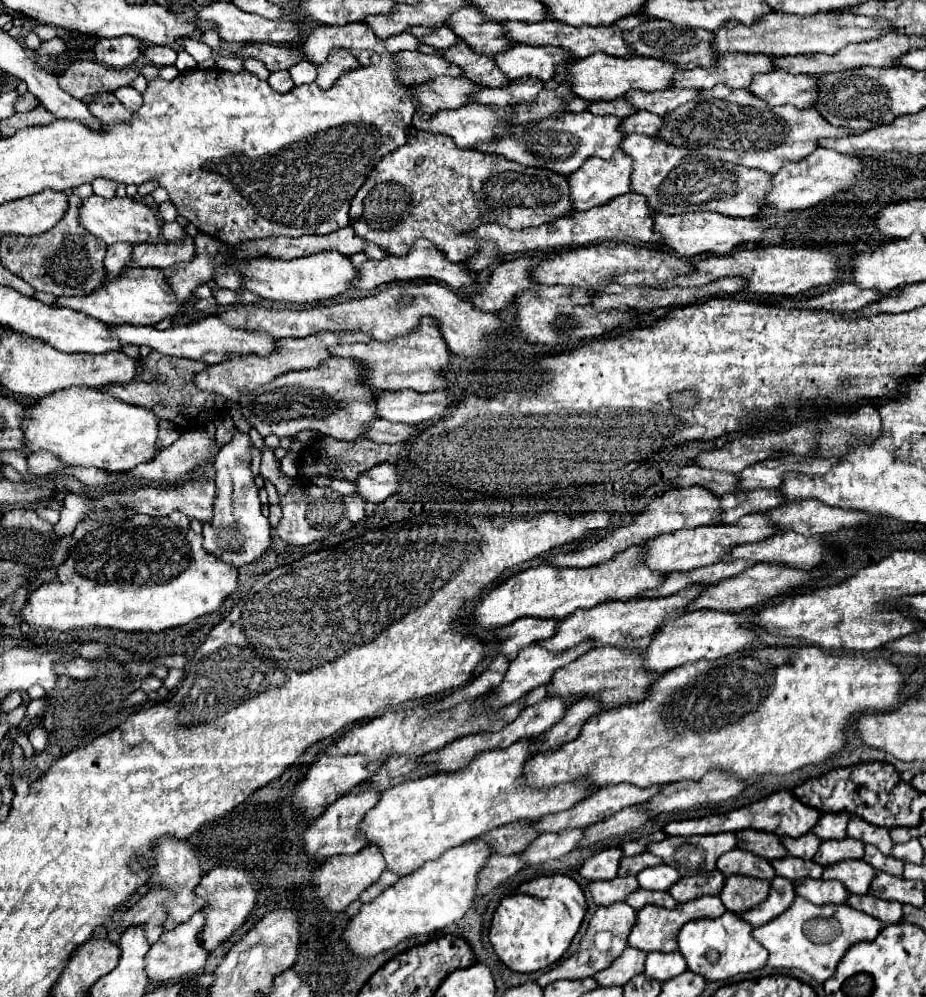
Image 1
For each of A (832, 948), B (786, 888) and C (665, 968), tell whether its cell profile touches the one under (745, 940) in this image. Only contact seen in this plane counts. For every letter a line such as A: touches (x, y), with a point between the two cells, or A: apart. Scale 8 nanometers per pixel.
A: touches (761, 945)
B: touches (746, 920)
C: touches (683, 957)

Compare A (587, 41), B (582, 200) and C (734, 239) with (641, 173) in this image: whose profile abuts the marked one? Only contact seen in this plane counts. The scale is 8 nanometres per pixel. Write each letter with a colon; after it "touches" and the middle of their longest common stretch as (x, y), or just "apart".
A: apart
B: touches (631, 168)
C: touches (705, 211)

